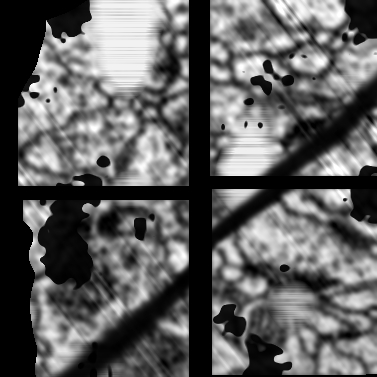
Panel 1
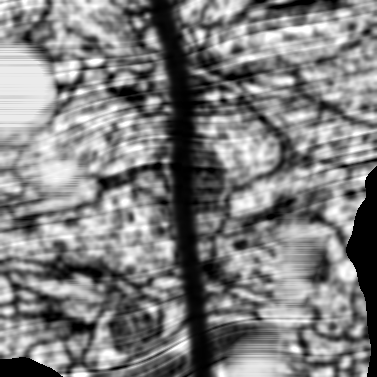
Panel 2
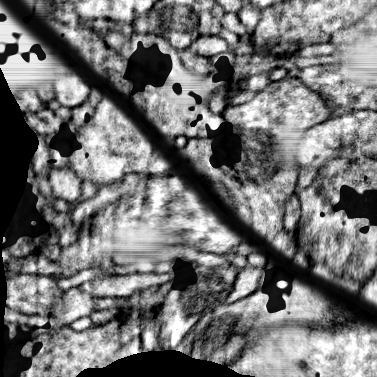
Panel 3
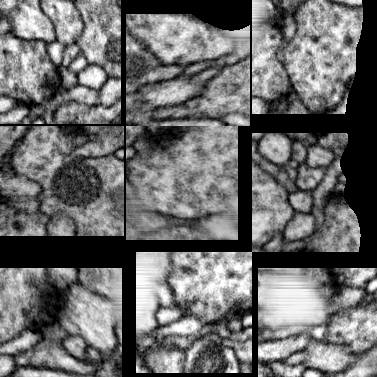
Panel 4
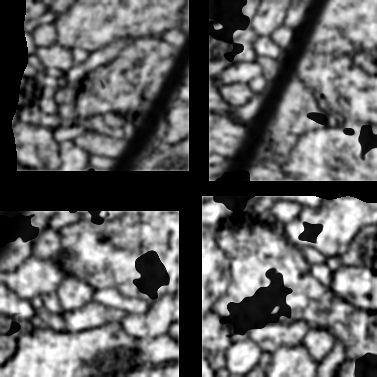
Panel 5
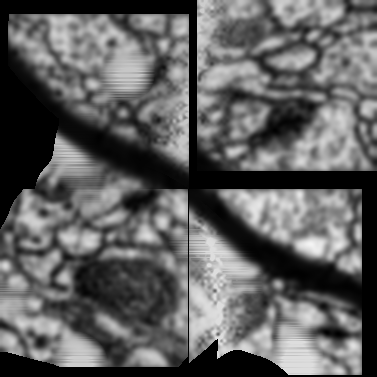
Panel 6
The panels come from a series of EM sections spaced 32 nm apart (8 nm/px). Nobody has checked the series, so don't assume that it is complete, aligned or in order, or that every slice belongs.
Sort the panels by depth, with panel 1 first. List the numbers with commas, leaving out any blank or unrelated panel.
1, 6, 4, 2, 3, 5

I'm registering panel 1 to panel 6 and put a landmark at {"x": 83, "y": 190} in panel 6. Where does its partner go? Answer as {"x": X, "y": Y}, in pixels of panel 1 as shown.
{"x": 104, "y": 310}

